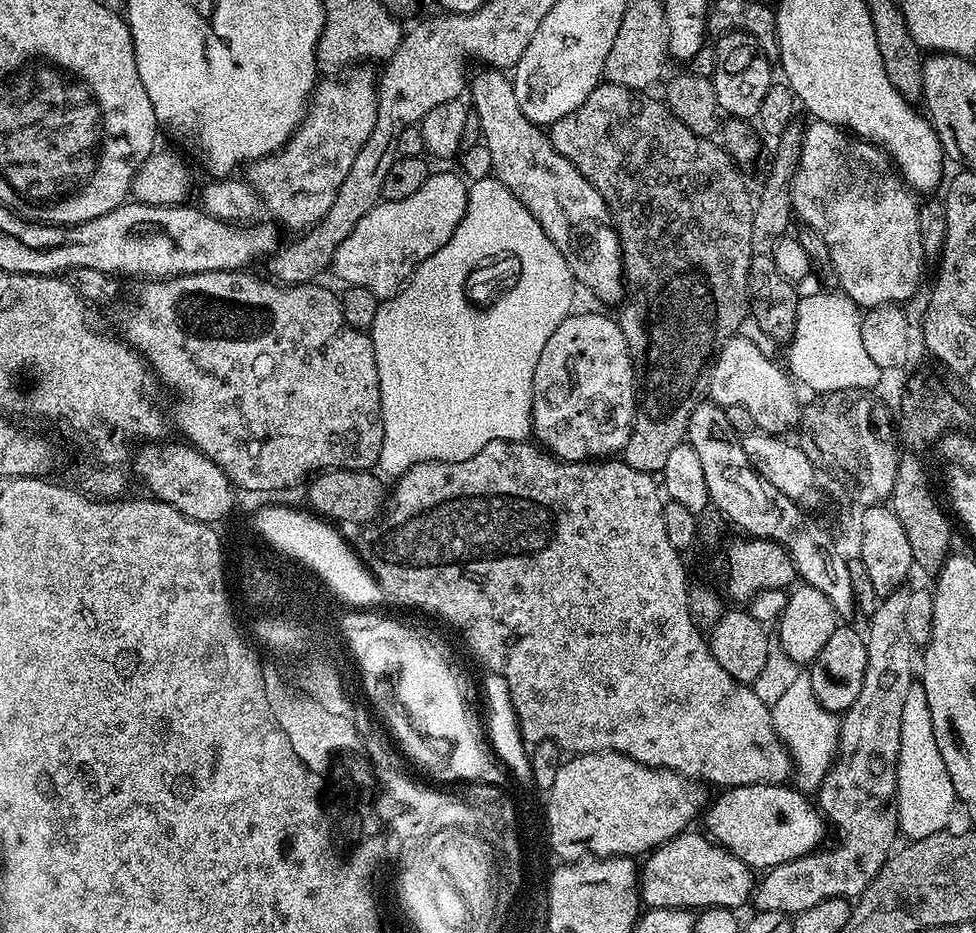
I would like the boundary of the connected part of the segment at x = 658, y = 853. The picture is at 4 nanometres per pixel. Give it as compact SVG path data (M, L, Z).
M695 830L681 832L674 839L659 844L643 857L638 872L640 899L645 909L731 908L740 910L749 903L754 891L753 869L728 849L707 835L699 836Z

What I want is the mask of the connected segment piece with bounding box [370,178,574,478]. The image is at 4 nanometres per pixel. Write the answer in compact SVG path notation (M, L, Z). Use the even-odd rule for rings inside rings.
M500 180L471 181L468 209L454 234L450 234L450 242L418 265L407 284L395 296L381 302L378 314L374 314L370 335L378 362L384 423L379 471L399 478L410 466L422 462L462 462L474 458L492 440L527 441L533 435L534 370L538 358L542 358L542 350L550 342L550 334L573 311L572 288L574 281L566 258L562 258L558 246L550 242L546 230L542 230L530 210ZM501 254L513 256L520 263L513 288L505 296L497 295L487 306L473 303L467 294L467 279L472 271L482 267L482 262Z

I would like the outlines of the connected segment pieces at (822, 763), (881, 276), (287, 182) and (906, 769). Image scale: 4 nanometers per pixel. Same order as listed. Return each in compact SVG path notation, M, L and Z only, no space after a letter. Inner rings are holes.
M800 670L771 705L772 725L792 756L794 782L799 791L812 794L819 791L821 782L835 761L839 748L839 717L821 706L814 694L812 675ZM796 780L796 781L795 781Z
M813 119L811 123L812 125L807 125L804 128L800 165L790 185L792 190L792 207L795 215L799 219L801 216L802 219L800 220L805 225L813 227L825 239L826 244L829 246L830 258L833 259L834 269L837 271L838 278L840 279L840 288L853 303L864 310L876 308L880 304L903 305L903 300L908 300L915 294L916 287L920 284L920 275L924 272L924 262L926 262L926 255L922 248L922 238L919 234L917 197L913 195L908 185L904 183L896 165L892 163L888 153L883 148L870 144L867 140L861 140L858 136L853 136L851 132L841 128L839 124L822 122L817 119Z
M356 66L340 80L324 78L317 83L315 92L310 97L308 111L288 143L279 152L271 156L263 156L261 160L251 161L247 165L246 180L251 184L271 215L278 221L282 216L319 216L324 219L326 210L334 202L334 194L338 194L338 186L350 174L350 166L354 166L354 158L358 158L358 150L370 138L370 130L374 130L376 121L376 94L378 80L368 66Z
M913 683L902 706L900 727L900 758L896 762L896 819L901 833L912 840L934 834L949 827L952 807L957 807L958 797L954 782L942 762L942 750L934 738L934 722L930 718L930 702L926 702L923 683Z

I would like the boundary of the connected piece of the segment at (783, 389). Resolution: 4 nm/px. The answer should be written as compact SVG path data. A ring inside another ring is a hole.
M739 334L731 336L718 349L710 365L707 395L711 403L721 406L746 406L759 431L784 434L787 428L801 423L802 400L796 397L798 388L792 376L783 367L780 369L772 359L769 353L758 350L750 339Z

